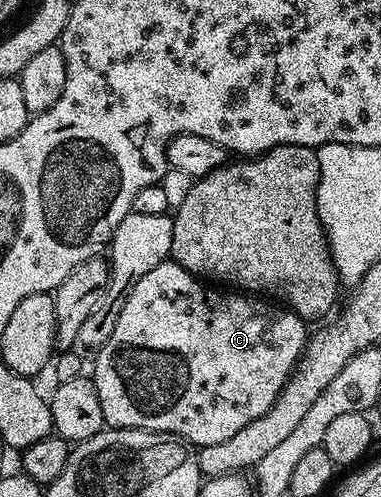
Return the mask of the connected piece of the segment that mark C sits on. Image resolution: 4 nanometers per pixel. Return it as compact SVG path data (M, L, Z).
M173 261L156 265L136 281L136 289L128 293L128 301L120 309L112 337L95 354L92 378L106 427L160 431L195 448L220 445L268 413L302 358L308 338L306 327L307 320L285 305L207 285Z

